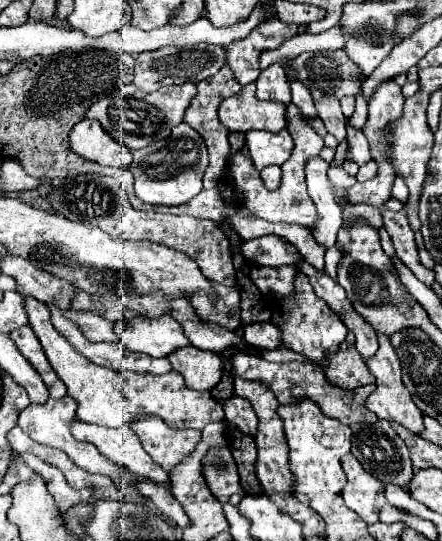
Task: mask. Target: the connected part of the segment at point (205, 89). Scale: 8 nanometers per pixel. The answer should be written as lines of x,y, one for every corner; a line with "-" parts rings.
223,66
215,76
209,76
207,80
203,80
203,82
197,84
197,96
191,100
191,104
189,104
187,112
185,112
185,122
187,122
195,132
199,132
199,136
205,140
207,150
209,150
209,166
207,166
205,176
203,176
205,188
217,186
219,180
221,180
221,176
223,176
225,170
227,170
227,162
229,162
229,154
231,154
231,144
229,144
229,140
227,140
227,138
229,138
229,130
219,122
219,118
217,118
217,108
219,108
219,104
221,104
221,100
223,100
225,96
233,96
233,94
237,94
239,90
241,90
241,86
237,84
237,80
235,80
231,68
229,68
229,66

